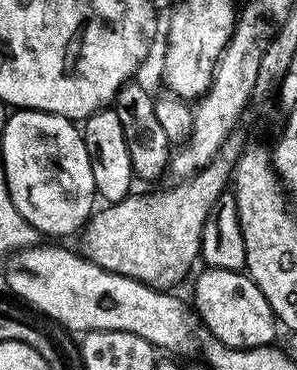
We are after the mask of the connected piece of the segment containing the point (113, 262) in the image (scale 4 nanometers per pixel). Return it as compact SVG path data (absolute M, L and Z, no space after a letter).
M226 144L215 155L199 174L174 184L171 190L162 190L159 194L150 194L145 198L138 192L131 193L130 197L111 202L95 209L86 219L86 225L81 231L82 247L80 253L92 264L104 268L108 272L114 272L120 276L128 276L132 280L138 280L145 286L154 290L169 291L174 285L189 272L194 266L194 261L199 261L202 253L202 229L204 220L216 204L220 195L227 193L232 182L232 175L240 153L239 147Z

